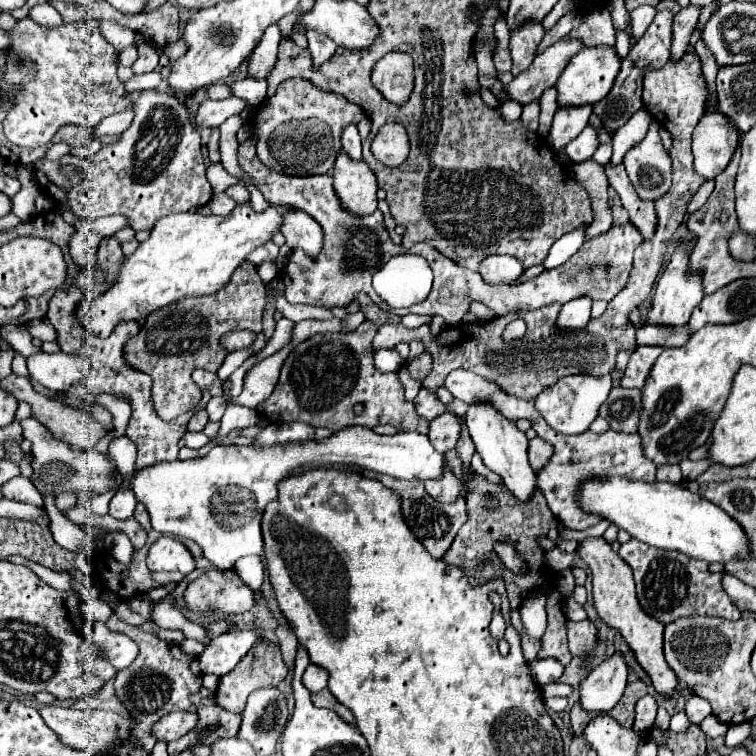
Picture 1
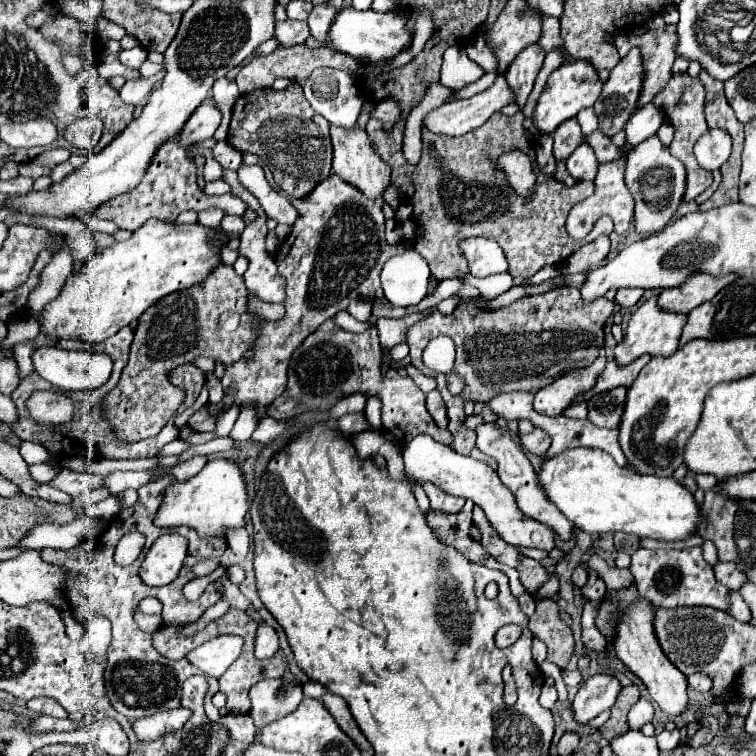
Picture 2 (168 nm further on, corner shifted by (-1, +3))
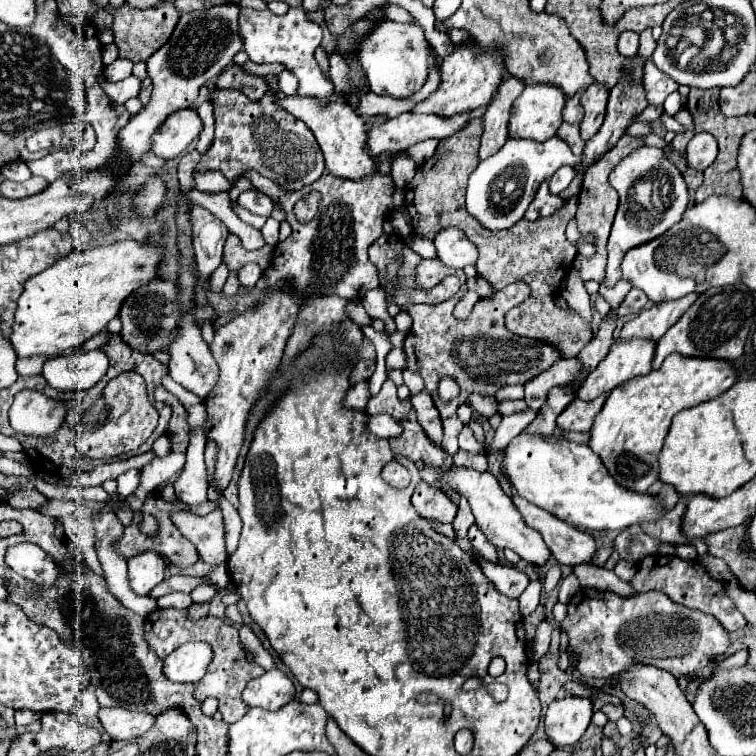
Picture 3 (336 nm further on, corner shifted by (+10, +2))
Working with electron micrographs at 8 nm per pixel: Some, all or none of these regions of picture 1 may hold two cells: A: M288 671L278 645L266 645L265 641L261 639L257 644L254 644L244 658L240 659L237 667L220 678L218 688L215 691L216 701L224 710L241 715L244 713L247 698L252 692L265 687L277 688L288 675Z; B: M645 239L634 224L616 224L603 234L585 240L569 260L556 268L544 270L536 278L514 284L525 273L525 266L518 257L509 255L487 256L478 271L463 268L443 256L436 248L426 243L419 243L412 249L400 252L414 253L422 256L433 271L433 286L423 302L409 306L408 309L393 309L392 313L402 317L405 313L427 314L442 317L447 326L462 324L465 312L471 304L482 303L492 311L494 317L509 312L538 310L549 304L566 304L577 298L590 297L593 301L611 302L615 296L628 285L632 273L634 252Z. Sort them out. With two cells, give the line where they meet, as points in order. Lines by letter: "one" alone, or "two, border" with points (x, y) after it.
A: one
B: two, border (477, 271), (486, 282), (514, 284)

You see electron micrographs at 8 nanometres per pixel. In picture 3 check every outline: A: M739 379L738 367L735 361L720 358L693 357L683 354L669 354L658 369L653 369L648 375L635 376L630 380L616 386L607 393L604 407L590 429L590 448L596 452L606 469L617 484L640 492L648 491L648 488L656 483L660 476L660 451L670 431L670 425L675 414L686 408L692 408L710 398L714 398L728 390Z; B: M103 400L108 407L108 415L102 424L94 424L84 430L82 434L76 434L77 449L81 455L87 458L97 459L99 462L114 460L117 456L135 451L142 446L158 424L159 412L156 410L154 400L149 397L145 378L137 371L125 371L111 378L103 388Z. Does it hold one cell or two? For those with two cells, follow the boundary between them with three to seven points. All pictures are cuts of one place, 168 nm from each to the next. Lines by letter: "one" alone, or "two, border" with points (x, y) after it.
A: one
B: one

